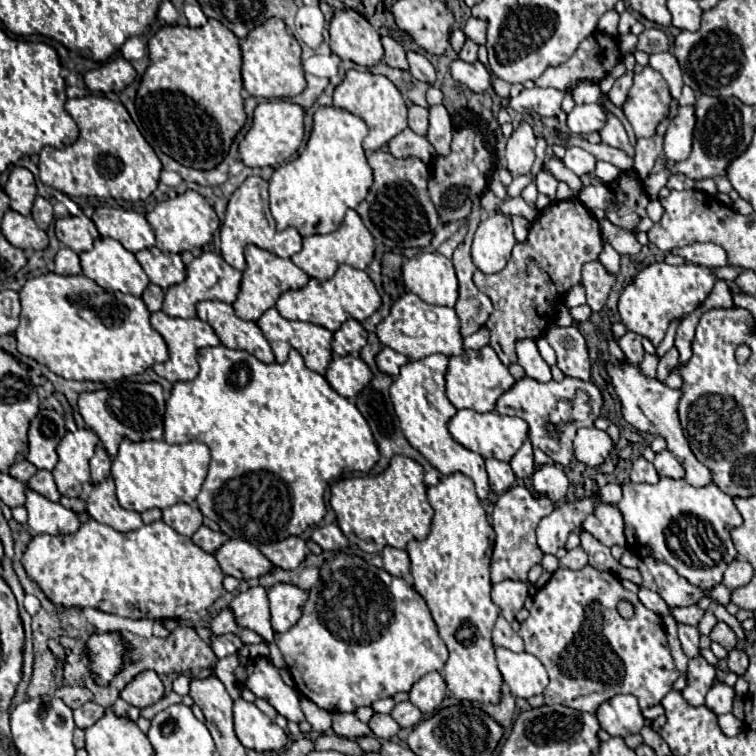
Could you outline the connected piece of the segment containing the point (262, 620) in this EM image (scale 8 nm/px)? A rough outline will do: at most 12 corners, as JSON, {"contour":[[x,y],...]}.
{"contour":[[267,590],[239,592],[231,606],[237,622],[273,640]]}

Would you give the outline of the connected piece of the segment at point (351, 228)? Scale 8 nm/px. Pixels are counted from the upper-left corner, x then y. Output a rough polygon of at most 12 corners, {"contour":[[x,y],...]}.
{"contour":[[355,210],[327,236],[305,236],[291,260],[327,280],[339,264],[365,270],[373,260],[371,232]]}

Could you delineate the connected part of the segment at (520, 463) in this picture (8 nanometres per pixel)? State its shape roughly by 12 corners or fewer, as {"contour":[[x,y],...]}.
{"contour":[[529,440],[509,464],[517,478],[533,474],[533,448]]}

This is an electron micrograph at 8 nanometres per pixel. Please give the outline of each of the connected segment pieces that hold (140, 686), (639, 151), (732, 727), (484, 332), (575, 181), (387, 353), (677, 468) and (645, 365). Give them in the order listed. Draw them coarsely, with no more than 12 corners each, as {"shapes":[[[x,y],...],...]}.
{"shapes":[[[147,670],[119,696],[137,708],[163,698],[163,682]],[[639,138],[635,172],[645,180],[663,156],[663,138]],[[723,714],[719,728],[725,736],[737,736],[743,722],[733,714]],[[486,326],[465,337],[465,350],[478,350],[487,345],[490,332]],[[545,160],[543,168],[557,180],[567,182],[575,194],[581,180],[559,160]],[[383,346],[375,364],[391,378],[407,364],[399,352]],[[663,450],[653,460],[659,476],[683,478],[679,460]],[[645,354],[641,370],[645,376],[653,378],[659,356]]]}

